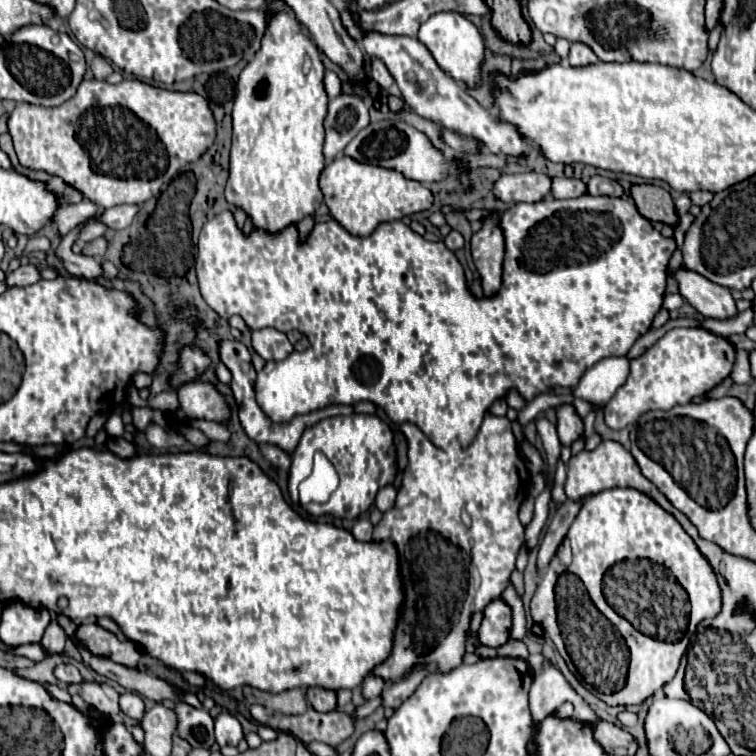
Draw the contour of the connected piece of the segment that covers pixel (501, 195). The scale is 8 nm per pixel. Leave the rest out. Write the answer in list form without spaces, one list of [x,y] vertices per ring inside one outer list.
[[[523,172],[523,174],[501,174],[499,180],[493,184],[491,192],[505,204],[517,204],[517,202],[537,202],[545,198],[549,190],[551,178],[547,174]]]

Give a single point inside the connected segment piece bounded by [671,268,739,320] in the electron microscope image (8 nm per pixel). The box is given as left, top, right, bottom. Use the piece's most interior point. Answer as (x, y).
(710, 299)

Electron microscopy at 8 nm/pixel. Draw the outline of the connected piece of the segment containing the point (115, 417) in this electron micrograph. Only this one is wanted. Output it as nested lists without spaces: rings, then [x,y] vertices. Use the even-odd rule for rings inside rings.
[[[114,413],[108,417],[104,429],[110,437],[122,436],[125,432],[125,425],[120,414]]]

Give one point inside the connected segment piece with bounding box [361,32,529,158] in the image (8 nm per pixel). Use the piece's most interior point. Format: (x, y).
(432, 93)

